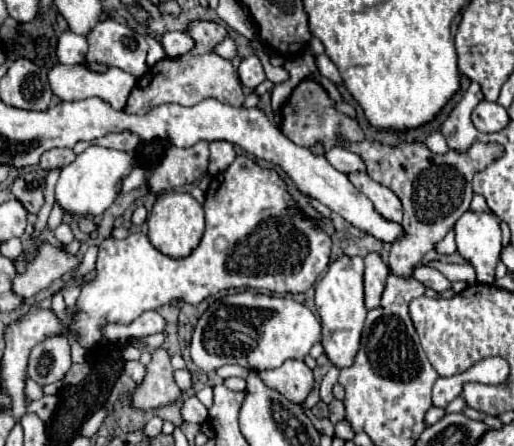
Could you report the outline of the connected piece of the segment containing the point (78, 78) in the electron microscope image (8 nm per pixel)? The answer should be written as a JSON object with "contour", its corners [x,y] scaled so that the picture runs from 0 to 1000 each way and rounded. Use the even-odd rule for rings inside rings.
{"contour":[[[107,146],[95,159],[95,191],[99,204],[119,222],[119,226],[154,226],[169,217],[196,217],[204,222],[220,244],[239,244],[247,231],[247,217],[255,200],[263,195],[263,173],[235,159],[235,155],[208,155],[204,164],[181,164],[165,146]]]}

